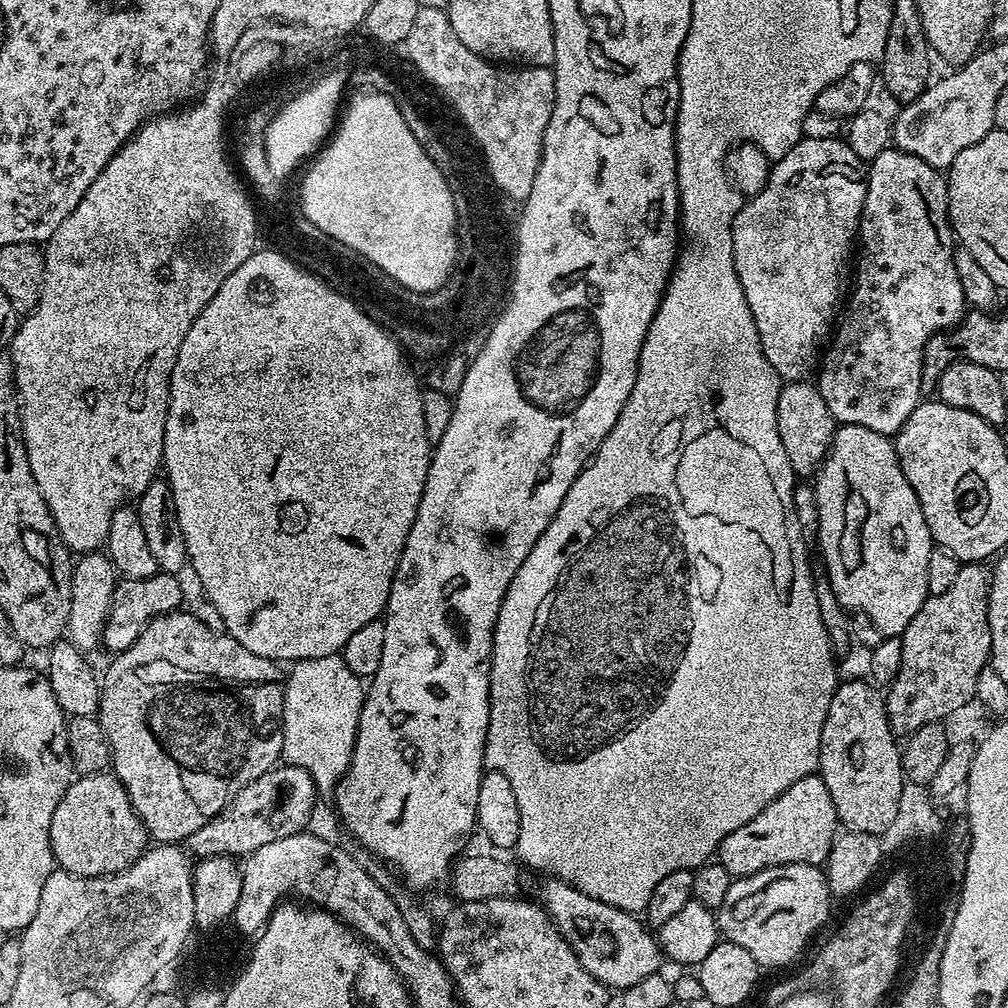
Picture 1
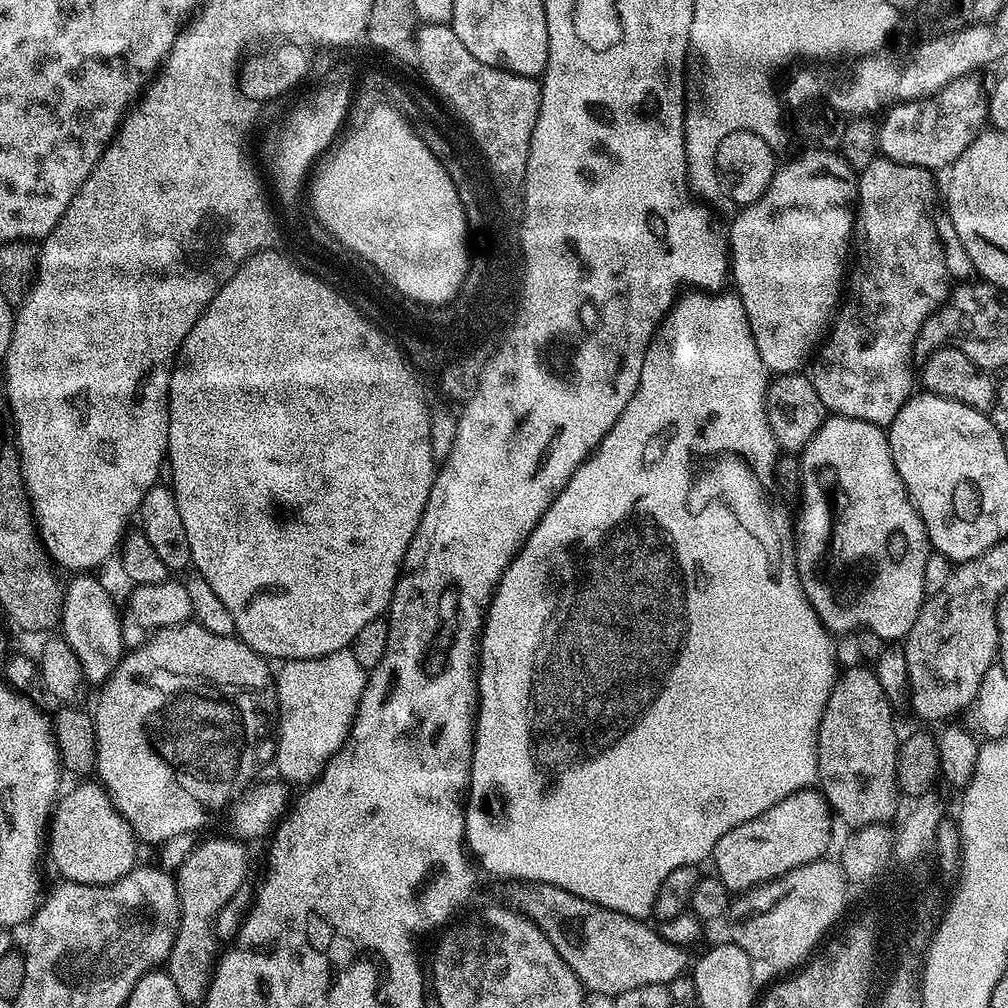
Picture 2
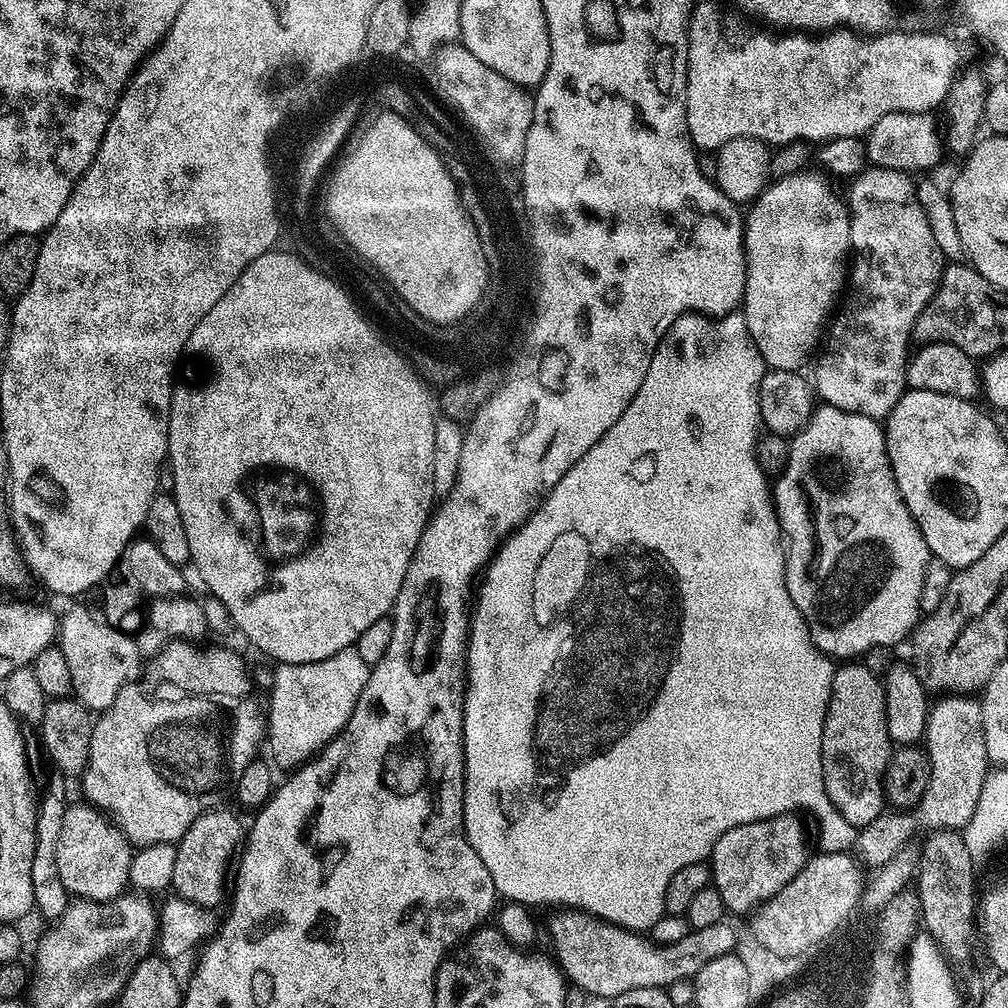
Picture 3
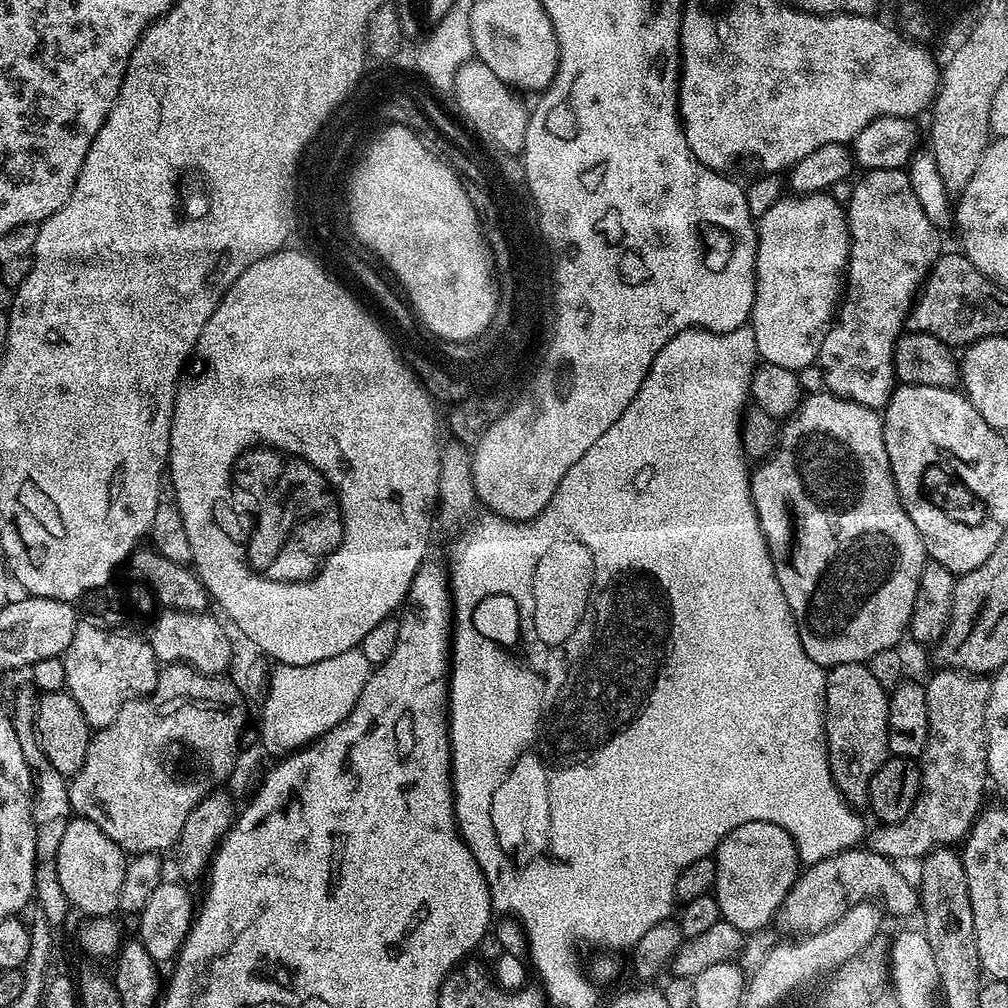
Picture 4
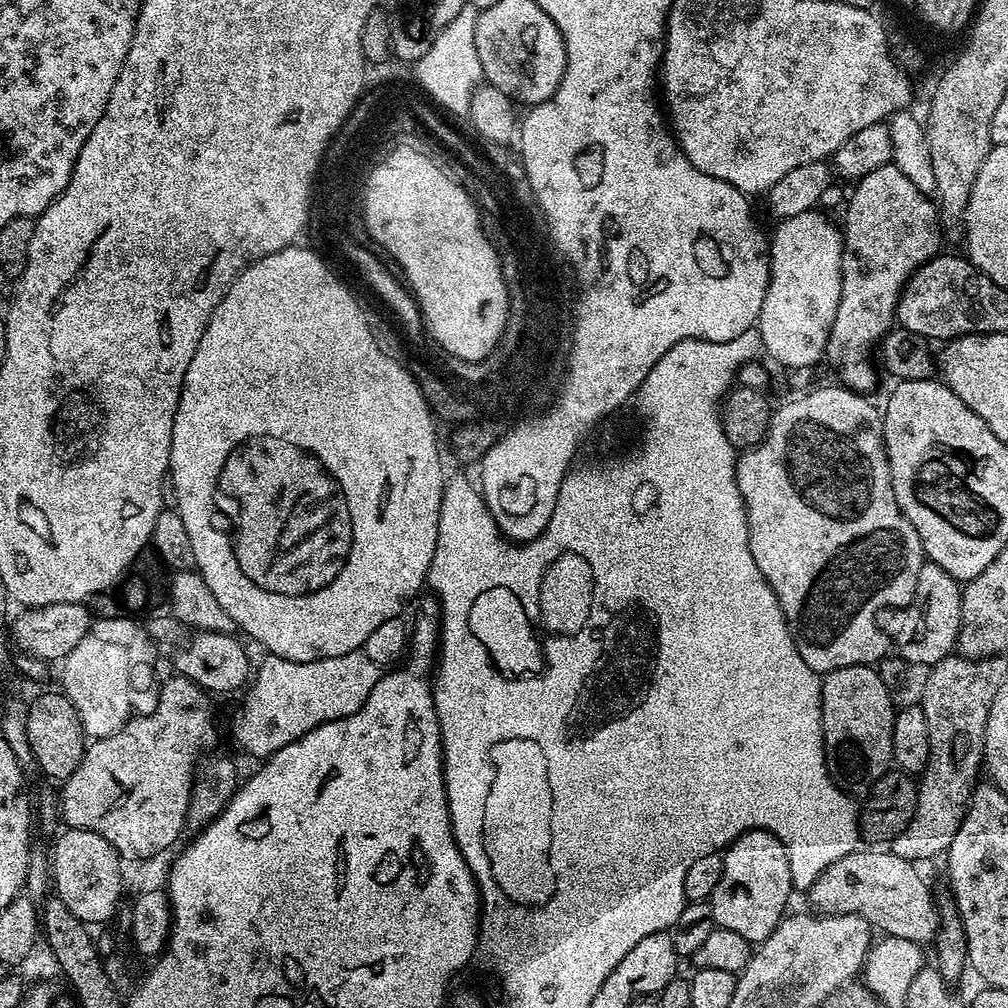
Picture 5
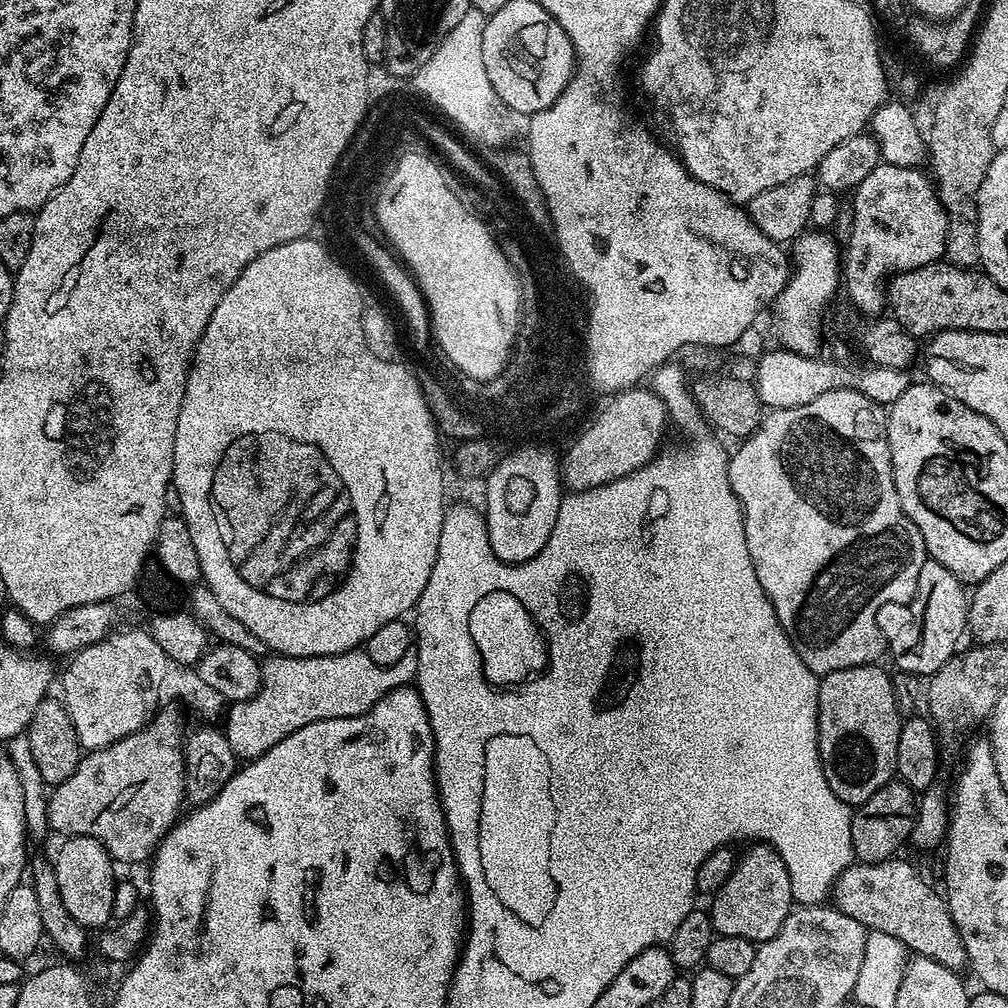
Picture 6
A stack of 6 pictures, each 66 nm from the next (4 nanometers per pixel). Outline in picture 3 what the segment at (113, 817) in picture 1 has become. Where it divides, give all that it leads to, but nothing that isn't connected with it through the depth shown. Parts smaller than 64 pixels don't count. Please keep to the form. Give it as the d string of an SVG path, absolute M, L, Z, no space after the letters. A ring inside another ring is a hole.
M79 803L68 806L62 818L57 850L59 877L69 897L105 904L125 895L134 848L99 808Z

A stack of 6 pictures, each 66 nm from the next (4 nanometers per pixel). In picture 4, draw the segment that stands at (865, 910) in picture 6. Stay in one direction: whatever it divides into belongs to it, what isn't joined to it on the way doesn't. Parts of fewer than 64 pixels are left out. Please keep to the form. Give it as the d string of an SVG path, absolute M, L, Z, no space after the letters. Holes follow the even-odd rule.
M869 848L848 849L823 859L822 862L809 865L801 871L783 900L776 915L777 923L780 922L786 931L784 933L792 936L820 933L854 906L879 900L880 897L883 902L881 905L888 914L890 912L894 916L908 916L912 913L915 915L919 909L917 887L897 868L899 867L893 861L874 854Z

